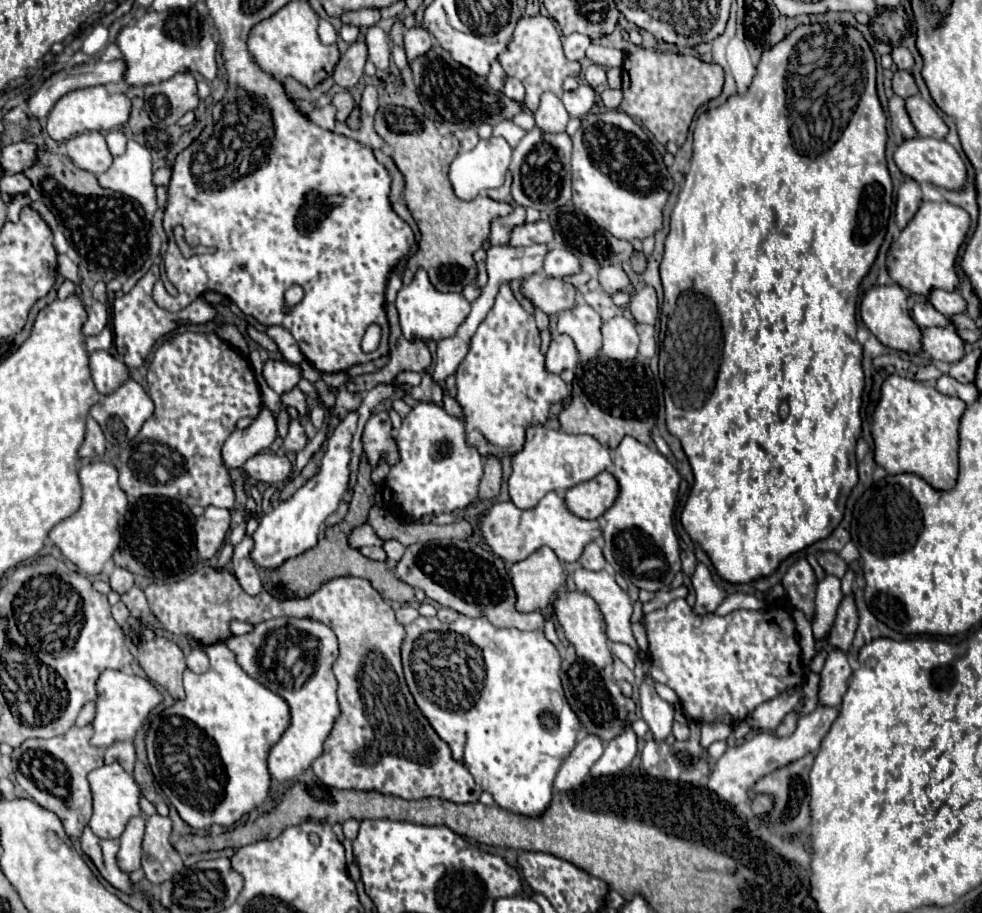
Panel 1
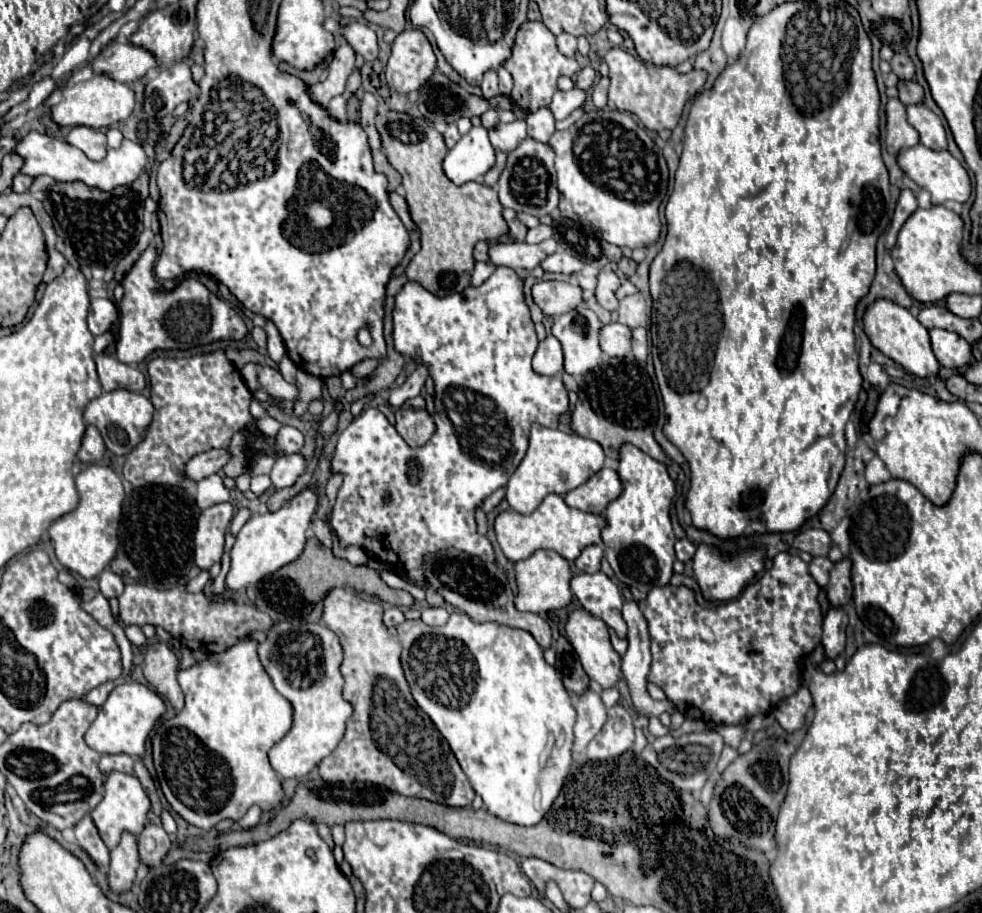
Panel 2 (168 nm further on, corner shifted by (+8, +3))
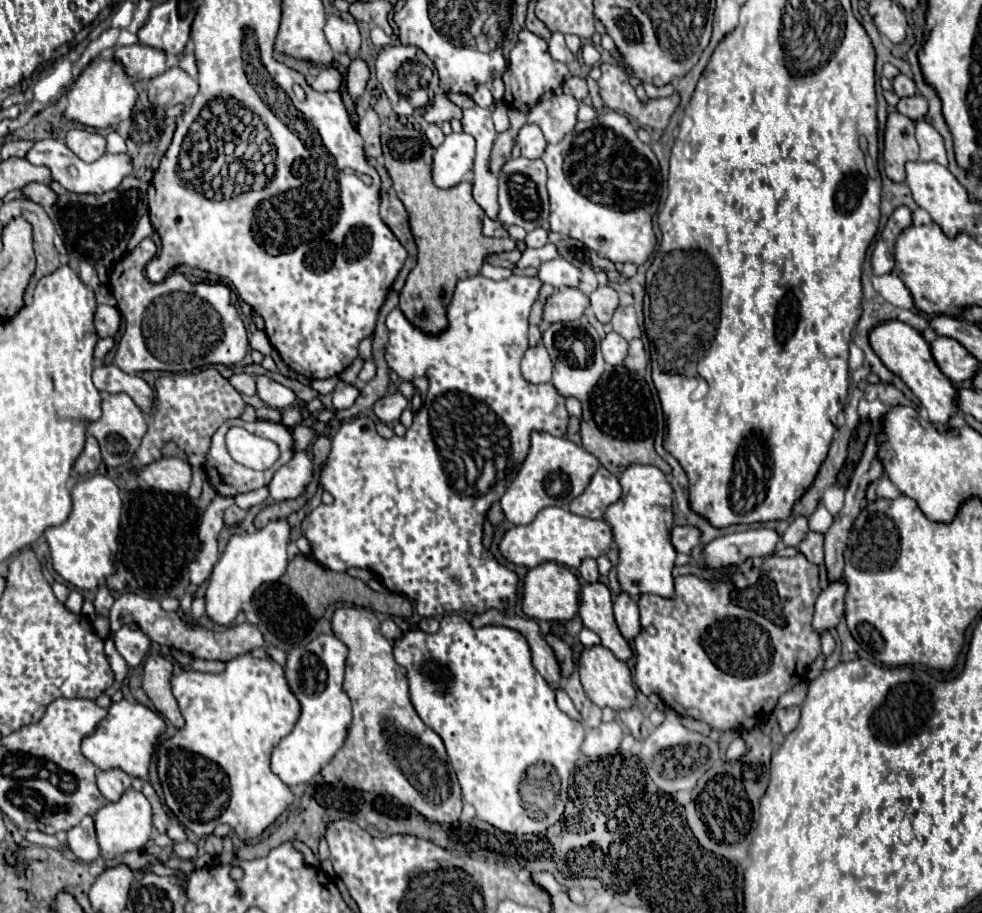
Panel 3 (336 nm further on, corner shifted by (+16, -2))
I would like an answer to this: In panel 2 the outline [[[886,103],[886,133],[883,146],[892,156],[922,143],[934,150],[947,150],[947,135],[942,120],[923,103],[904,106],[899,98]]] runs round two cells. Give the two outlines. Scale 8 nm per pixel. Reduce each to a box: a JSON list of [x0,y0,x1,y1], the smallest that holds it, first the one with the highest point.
[[883,98,920,156],[906,103,947,150]]

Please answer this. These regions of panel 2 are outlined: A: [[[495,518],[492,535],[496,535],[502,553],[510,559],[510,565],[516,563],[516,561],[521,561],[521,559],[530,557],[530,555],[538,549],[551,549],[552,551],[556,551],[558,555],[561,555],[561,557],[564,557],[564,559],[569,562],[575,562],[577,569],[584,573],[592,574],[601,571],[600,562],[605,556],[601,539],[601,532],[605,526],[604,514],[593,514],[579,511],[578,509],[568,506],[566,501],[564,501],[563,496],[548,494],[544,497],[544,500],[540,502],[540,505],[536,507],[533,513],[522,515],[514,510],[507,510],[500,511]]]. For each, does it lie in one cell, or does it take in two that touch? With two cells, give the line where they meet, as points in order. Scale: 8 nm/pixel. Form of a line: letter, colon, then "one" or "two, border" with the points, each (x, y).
A: two, border (601, 544), (589, 544), (575, 561)

